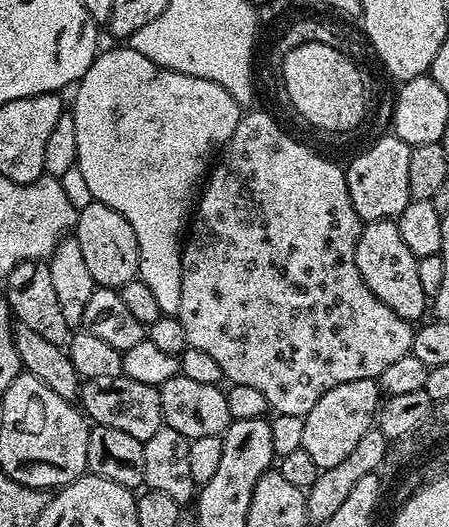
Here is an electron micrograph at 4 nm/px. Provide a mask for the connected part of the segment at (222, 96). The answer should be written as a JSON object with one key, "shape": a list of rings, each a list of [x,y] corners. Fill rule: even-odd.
{"shape":[[[115,46],[119,48],[111,48],[100,51],[95,57],[95,61],[89,66],[89,70],[85,70],[85,74],[80,78],[75,92],[75,109],[70,109],[69,114],[75,119],[75,125],[77,126],[77,142],[75,143],[75,158],[74,163],[79,164],[79,176],[83,179],[83,184],[87,187],[87,192],[92,201],[109,206],[113,210],[117,210],[125,218],[125,222],[129,222],[129,226],[133,226],[133,234],[137,238],[137,246],[139,247],[139,274],[138,279],[143,282],[145,286],[149,288],[150,293],[153,294],[154,301],[157,302],[160,313],[164,316],[175,316],[181,306],[181,258],[183,257],[183,241],[185,239],[185,233],[189,228],[189,221],[193,216],[193,209],[198,201],[200,191],[209,175],[209,169],[212,167],[213,161],[216,159],[217,153],[222,149],[223,145],[227,143],[227,139],[233,134],[233,130],[237,130],[237,122],[241,115],[241,106],[232,96],[229,94],[229,90],[221,90],[221,86],[217,86],[217,82],[209,82],[205,78],[193,78],[189,74],[181,74],[180,72],[174,72],[168,68],[162,68],[157,66],[153,62],[149,62],[149,58],[145,58],[145,54],[137,54],[137,50],[133,50],[130,46]]]}

